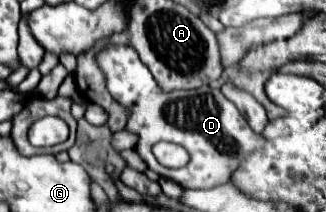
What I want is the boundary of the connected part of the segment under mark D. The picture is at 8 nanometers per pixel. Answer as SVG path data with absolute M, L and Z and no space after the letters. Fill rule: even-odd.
M125 45L107 47L105 51L101 51L99 63L105 69L107 89L111 97L129 113L125 131L137 135L135 151L139 153L139 157L151 171L179 183L185 189L209 189L213 185L227 183L233 169L253 149L261 149L261 145L265 143L261 135L249 129L237 107L229 99L225 99L219 89L203 85L193 91L163 91L153 79L151 71L141 63L135 49L129 49ZM159 141L183 145L191 155L191 163L183 169L163 167L151 151Z

